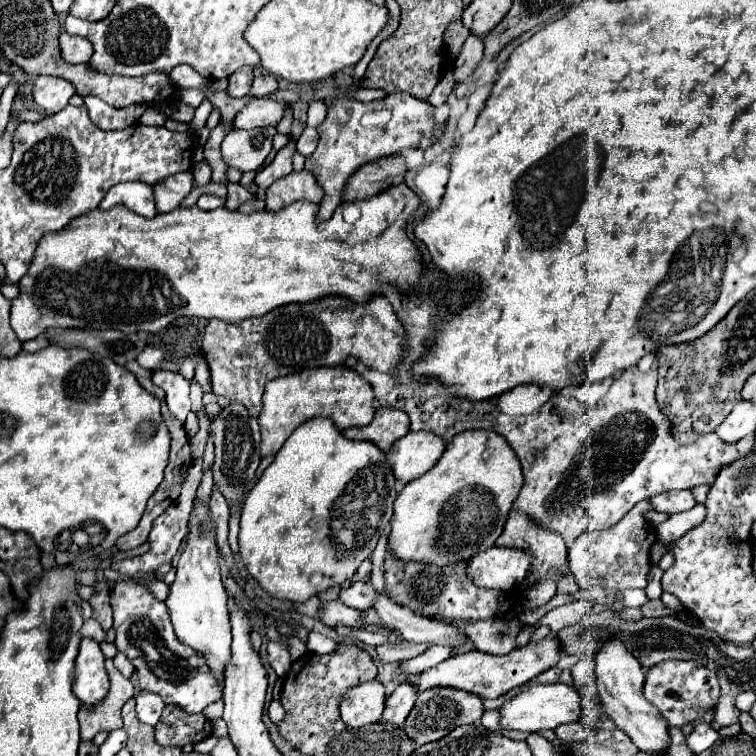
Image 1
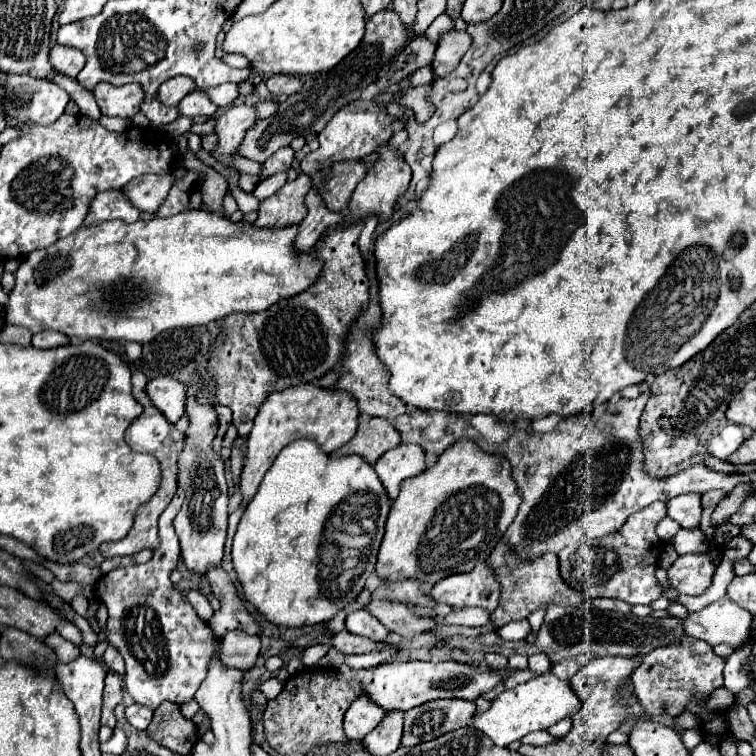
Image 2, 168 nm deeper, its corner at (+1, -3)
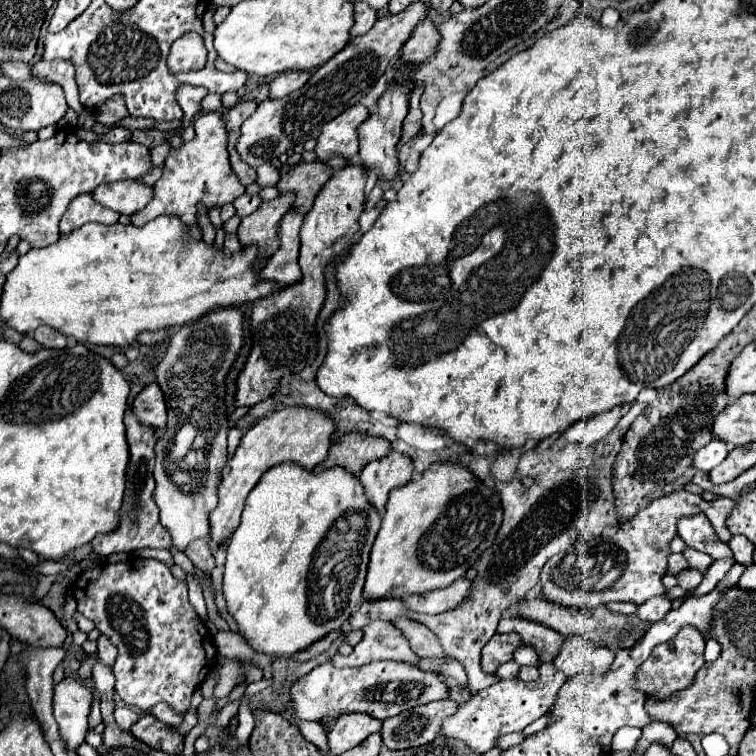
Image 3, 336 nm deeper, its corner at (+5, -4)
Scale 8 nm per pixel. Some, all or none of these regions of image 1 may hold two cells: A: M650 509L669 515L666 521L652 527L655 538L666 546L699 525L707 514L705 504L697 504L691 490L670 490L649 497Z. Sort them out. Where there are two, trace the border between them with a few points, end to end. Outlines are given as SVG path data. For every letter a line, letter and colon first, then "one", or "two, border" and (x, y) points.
A: two, border (697, 504), (686, 510), (679, 510), (669, 515)

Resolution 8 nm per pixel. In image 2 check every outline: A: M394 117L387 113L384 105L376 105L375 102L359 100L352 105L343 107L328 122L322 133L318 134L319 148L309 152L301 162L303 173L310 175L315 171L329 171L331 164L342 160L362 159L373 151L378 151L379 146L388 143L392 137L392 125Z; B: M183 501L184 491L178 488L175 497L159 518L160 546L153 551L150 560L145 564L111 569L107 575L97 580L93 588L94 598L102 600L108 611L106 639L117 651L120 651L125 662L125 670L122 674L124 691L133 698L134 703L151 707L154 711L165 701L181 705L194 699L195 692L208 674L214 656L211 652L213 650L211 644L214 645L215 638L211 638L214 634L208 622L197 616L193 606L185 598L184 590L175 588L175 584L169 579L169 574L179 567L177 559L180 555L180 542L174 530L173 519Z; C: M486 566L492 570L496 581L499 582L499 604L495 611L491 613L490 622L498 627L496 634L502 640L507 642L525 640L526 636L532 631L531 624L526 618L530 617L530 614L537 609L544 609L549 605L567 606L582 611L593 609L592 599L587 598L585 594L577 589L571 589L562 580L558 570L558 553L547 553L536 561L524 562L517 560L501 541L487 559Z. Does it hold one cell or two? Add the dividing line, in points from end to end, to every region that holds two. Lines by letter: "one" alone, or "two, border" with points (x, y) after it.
A: one
B: one
C: two, border (525, 619), (515, 619), (498, 627)

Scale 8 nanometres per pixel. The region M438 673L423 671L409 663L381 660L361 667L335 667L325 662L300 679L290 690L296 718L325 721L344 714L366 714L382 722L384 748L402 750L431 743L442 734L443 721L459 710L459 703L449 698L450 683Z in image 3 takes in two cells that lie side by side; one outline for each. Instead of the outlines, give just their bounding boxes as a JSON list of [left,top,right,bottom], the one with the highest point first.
[[290,660,450,721],[382,699,459,750]]

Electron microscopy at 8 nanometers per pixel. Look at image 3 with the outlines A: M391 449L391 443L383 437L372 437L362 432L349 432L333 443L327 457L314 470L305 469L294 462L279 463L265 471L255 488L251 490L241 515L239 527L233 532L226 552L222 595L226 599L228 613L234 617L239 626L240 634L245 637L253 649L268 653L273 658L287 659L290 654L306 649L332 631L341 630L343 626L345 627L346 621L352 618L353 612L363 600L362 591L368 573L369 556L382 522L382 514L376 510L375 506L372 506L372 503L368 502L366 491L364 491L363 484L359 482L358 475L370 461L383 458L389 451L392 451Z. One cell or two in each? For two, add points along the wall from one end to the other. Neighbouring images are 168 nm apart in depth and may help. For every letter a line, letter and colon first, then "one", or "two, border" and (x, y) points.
A: two, border (314, 469), (319, 471), (330, 466), (340, 465), (357, 476)

